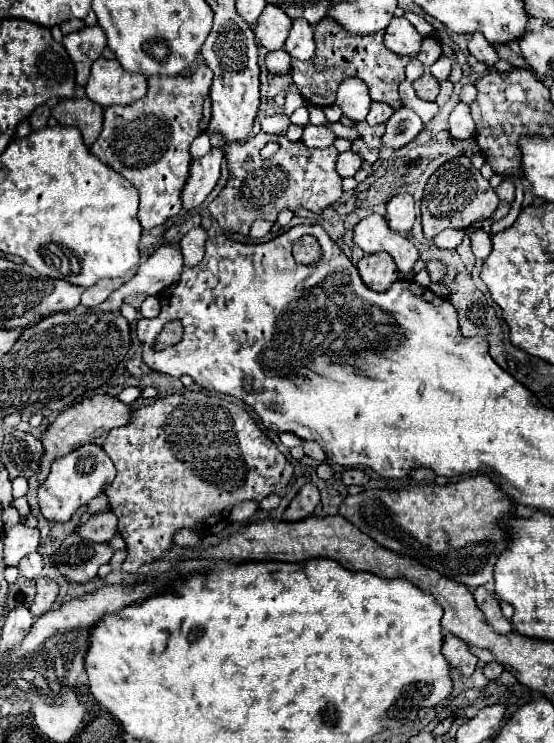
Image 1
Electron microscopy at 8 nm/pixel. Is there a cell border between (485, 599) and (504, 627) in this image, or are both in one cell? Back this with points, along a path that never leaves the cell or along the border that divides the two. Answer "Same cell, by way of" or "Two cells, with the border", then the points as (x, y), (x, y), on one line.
Same cell, by way of (491, 614)

